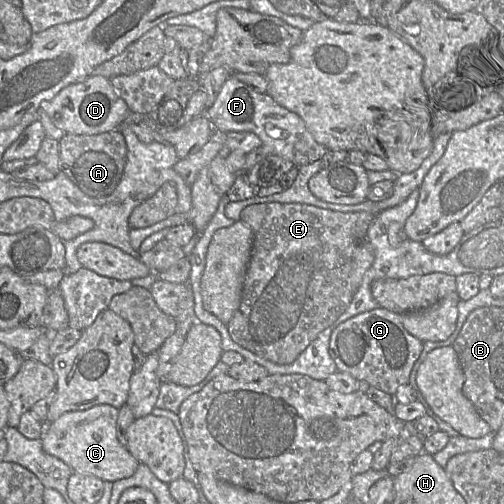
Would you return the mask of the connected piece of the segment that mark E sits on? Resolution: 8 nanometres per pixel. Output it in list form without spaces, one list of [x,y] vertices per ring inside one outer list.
[[[269,202],[245,207],[240,220],[253,231],[253,246],[241,303],[227,324],[233,341],[275,364],[293,363],[318,334],[348,308],[354,294],[350,281],[354,251],[367,239],[375,216],[365,211],[340,212],[301,203]]]

